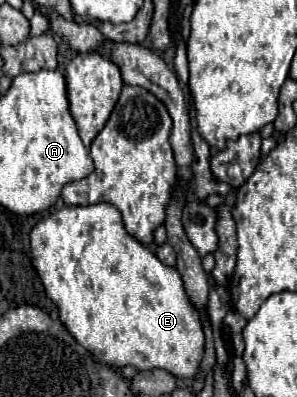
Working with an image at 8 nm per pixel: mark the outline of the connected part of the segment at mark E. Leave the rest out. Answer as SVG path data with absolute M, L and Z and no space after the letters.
M96 203L54 211L30 231L30 251L32 265L44 283L46 295L56 303L60 321L96 361L110 367L134 365L140 371L160 367L176 377L196 375L204 355L204 331L198 311L190 305L178 271L160 263L146 245L126 233L122 215L114 205Z

